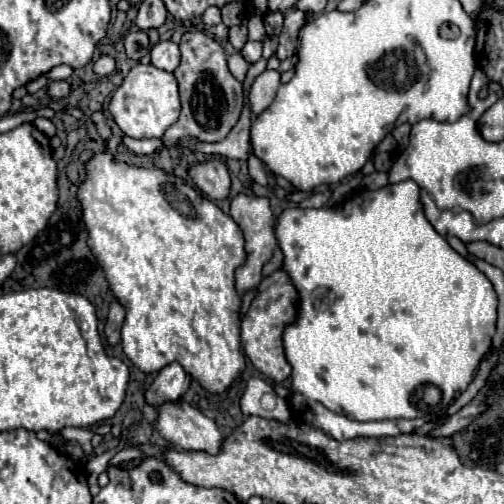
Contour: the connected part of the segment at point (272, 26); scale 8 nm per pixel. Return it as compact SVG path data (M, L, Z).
M271 12L267 18L265 18L265 30L269 36L277 36L283 28L283 14L281 12Z

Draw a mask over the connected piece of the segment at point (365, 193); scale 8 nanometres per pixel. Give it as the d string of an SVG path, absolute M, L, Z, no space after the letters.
M413 180L389 184L379 190L363 188L355 192L347 202L343 202L341 208L335 206L333 208L285 208L275 222L275 236L283 252L283 270L289 274L299 296L297 316L291 324L287 324L283 332L285 356L293 368L289 402L297 410L309 408L305 412L305 420L309 424L323 428L323 432L327 432L335 440L349 440L349 438L357 438L357 430L351 430L351 419L355 422L367 422L391 420L391 418L425 418L427 416L425 406L431 410L431 406L423 400L425 386L433 384L435 388L439 388L443 398L443 408L451 404L457 392L463 392L469 386L483 354L491 348L491 340L497 324L497 294L489 278L483 272L479 272L475 264L471 264L461 254L457 254L449 246L449 242L441 234L437 234L437 230L429 224L429 220L423 214L423 206L419 202L419 186Z

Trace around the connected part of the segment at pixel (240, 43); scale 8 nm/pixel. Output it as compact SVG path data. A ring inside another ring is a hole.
M239 26L239 28L229 28L229 42L235 50L241 50L247 42L247 28Z

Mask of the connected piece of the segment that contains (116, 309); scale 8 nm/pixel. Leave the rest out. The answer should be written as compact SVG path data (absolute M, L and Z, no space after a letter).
M113 300L111 302L111 308L109 308L109 318L107 318L107 324L105 324L105 338L111 346L115 346L121 338L121 326L123 326L123 320L125 320L125 308Z

